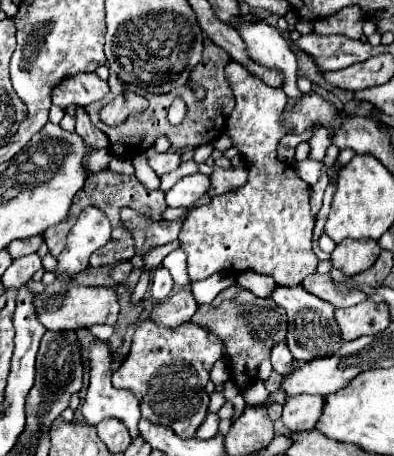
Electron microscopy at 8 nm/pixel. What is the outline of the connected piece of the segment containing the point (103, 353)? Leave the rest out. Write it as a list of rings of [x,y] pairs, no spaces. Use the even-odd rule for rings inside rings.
[[[94,338],[90,342],[88,366],[90,366],[90,384],[88,384],[88,392],[86,392],[84,404],[82,404],[84,420],[90,426],[96,426],[104,418],[118,418],[118,420],[122,420],[128,426],[128,430],[130,430],[130,434],[134,438],[138,434],[136,426],[138,426],[138,420],[140,420],[140,406],[136,402],[136,396],[130,390],[120,390],[120,388],[112,386],[112,350],[110,350],[106,340]]]

